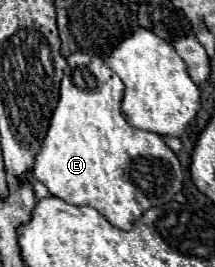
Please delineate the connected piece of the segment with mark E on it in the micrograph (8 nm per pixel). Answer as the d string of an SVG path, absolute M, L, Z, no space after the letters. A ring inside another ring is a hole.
M72 53L66 57L66 69L60 83L60 99L50 117L46 137L34 159L34 177L42 181L48 191L64 199L70 205L90 205L98 209L118 229L130 229L132 223L150 207L164 205L174 199L182 189L182 169L170 147L162 141L158 133L150 133L132 127L122 111L120 101L124 93L122 79L104 65L100 57L88 53Z

